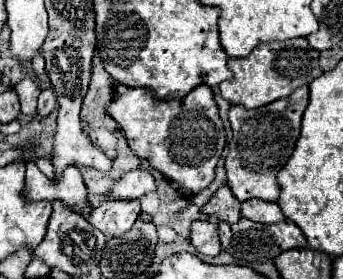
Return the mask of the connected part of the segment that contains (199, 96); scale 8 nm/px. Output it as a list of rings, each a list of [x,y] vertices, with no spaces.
[[[207,84],[193,88],[187,96],[179,100],[159,100],[149,88],[131,88],[123,96],[117,96],[107,112],[117,120],[121,132],[125,132],[129,148],[139,156],[149,160],[149,164],[159,170],[165,178],[179,184],[181,190],[189,190],[193,194],[205,190],[215,178],[215,166],[225,148],[225,128],[217,112],[217,104],[213,98],[213,90]]]

